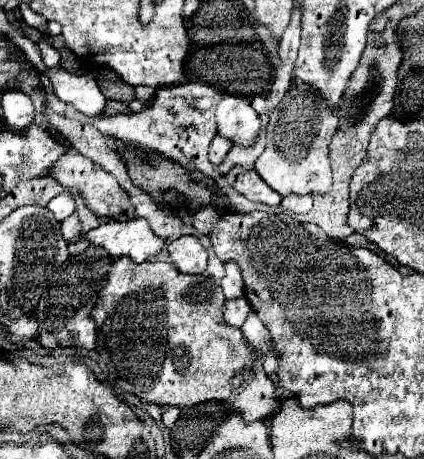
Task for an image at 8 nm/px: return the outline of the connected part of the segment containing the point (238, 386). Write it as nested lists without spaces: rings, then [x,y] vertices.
[[[120,257],[112,263],[108,283],[100,291],[98,303],[92,309],[98,331],[96,349],[120,389],[138,395],[144,401],[192,407],[218,399],[230,403],[232,411],[246,415],[248,421],[264,419],[280,409],[276,383],[264,373],[260,353],[244,341],[242,331],[224,321],[224,303],[226,297],[222,287],[210,277],[184,275],[172,263],[146,261],[138,265],[130,257]]]

